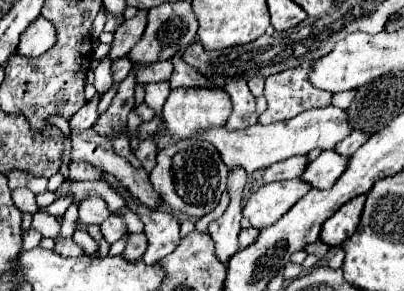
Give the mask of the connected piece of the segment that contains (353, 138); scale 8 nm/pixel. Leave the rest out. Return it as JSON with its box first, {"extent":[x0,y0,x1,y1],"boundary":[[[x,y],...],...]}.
{"extent":[335,130,369,158],"boundary":[[[355,130],[355,132],[351,132],[347,138],[343,138],[343,142],[339,142],[339,144],[335,146],[335,152],[341,154],[341,156],[345,156],[345,158],[349,158],[349,156],[353,156],[355,150],[365,142],[365,138],[369,138],[369,134]]]}

